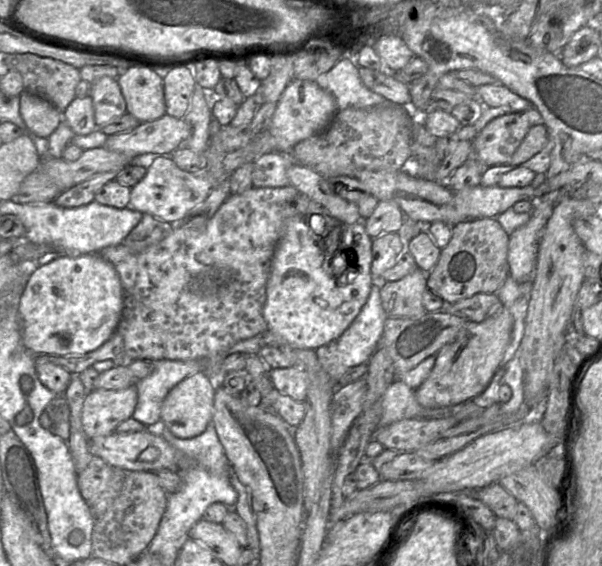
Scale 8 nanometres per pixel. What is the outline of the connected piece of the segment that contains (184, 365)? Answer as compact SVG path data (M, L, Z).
M199 358L192 360L156 360L150 361L153 367L151 373L140 380L136 380L135 386L138 393L137 404L131 418L142 423L146 428L158 428L160 424L160 412L163 400L169 391L183 379L197 373L202 372L214 381L217 387L223 387L223 379L226 374L222 369L221 358Z

